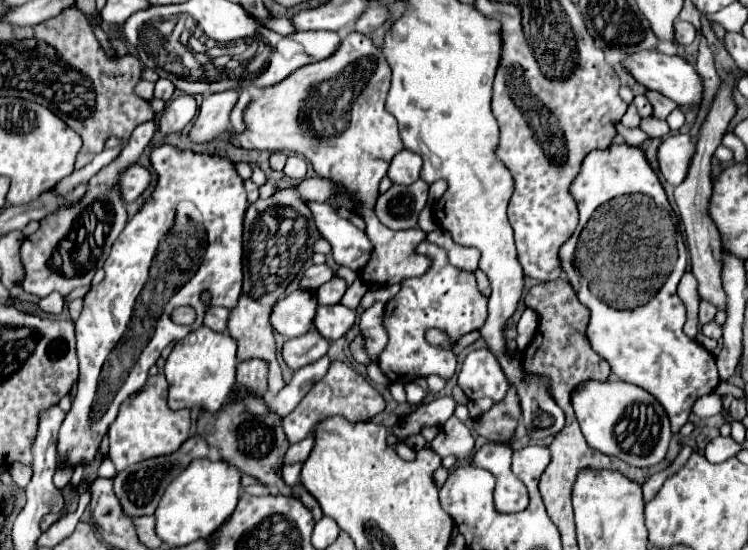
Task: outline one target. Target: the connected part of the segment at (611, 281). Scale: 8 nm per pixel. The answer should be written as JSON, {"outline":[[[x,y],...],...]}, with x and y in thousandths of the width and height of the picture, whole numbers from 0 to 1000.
{"outline":[[[820,260],[809,275],[790,275],[782,282],[777,311],[771,315],[771,325],[766,325],[761,351],[774,376],[774,409],[750,445],[747,478],[766,518],[771,544],[790,565],[782,605],[790,635],[817,664],[817,678],[822,678],[830,693],[873,715],[894,755],[897,784],[908,787],[924,755],[926,733],[956,711],[961,682],[951,638],[913,605],[916,555],[902,533],[918,485],[918,453],[908,413],[897,398],[900,380],[892,365],[889,344],[857,267]]]}

